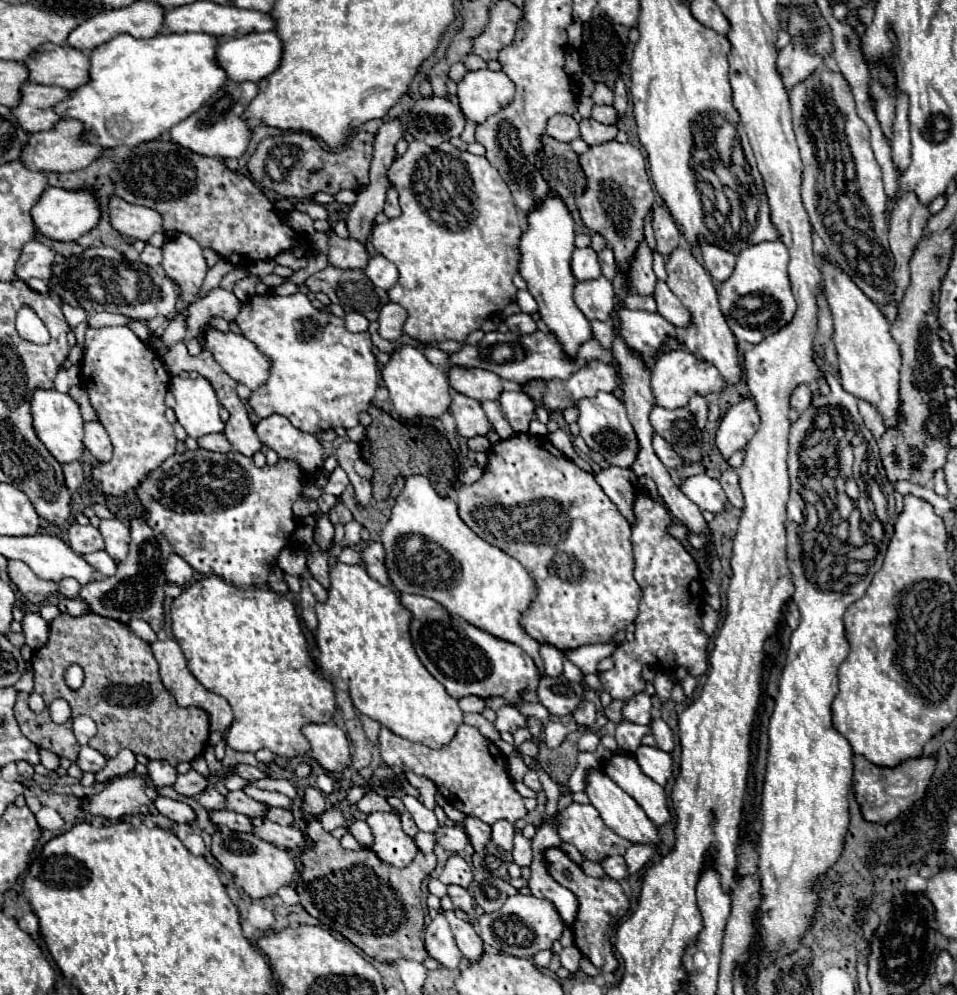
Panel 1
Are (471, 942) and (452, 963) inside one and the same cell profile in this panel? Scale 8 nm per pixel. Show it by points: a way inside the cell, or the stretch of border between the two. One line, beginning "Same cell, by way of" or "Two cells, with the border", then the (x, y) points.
Two cells, with the border (445, 914), (446, 920), (450, 925), (452, 934), (454, 935), (456, 944), (458, 945), (460, 952), (463, 954), (464, 961)

